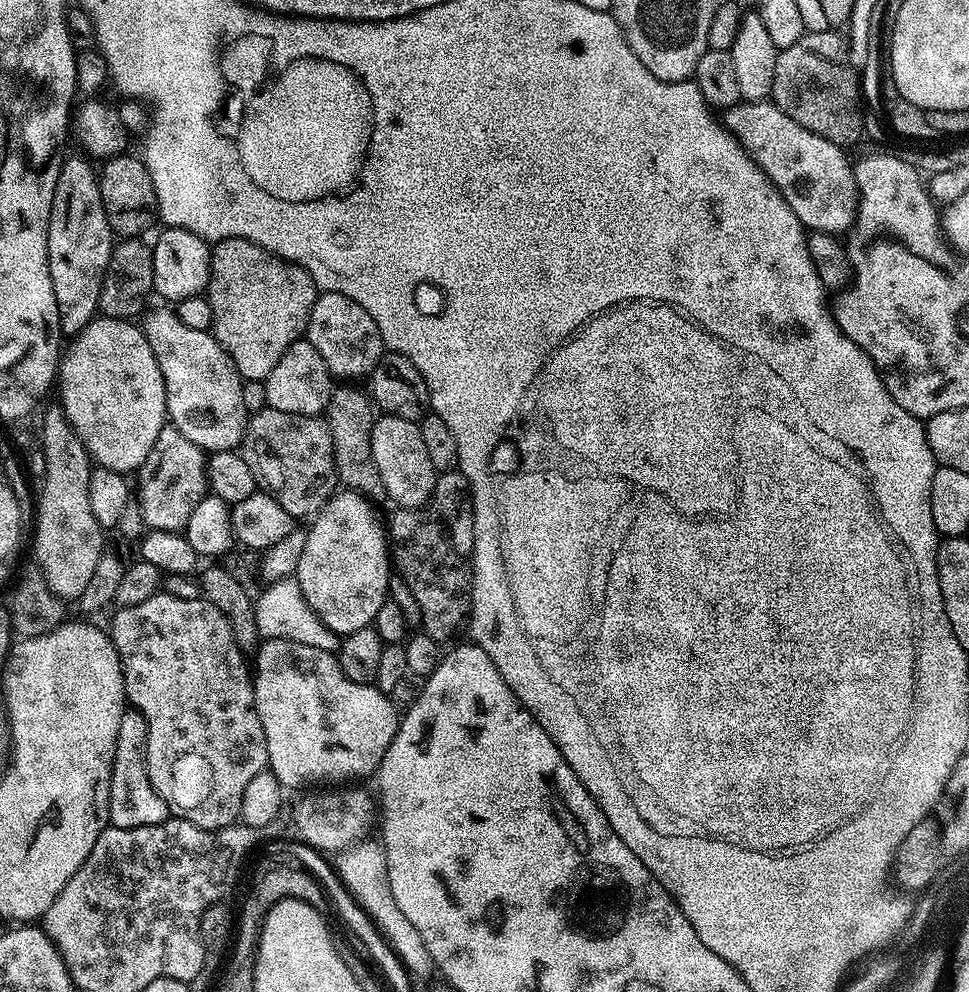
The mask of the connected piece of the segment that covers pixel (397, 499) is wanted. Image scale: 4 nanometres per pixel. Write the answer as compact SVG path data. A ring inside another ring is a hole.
M381 415L373 426L372 446L374 465L382 478L387 499L393 500L396 508L421 508L432 496L438 473L434 462L430 462L430 453L422 443L419 423Z

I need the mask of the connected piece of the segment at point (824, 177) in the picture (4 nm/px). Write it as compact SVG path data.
M749 100L735 104L733 108L725 108L722 112L722 123L731 132L744 148L752 161L768 176L768 181L782 194L782 198L794 210L805 229L814 232L831 232L844 234L852 227L856 218L856 173L853 161L848 161L848 156L841 145L830 142L810 130L806 126L798 126L790 114L786 114L777 104L768 100Z

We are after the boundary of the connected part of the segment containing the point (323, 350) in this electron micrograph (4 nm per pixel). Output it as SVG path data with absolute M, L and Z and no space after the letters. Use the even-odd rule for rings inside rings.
M320 292L317 295L310 310L306 338L310 346L322 354L322 360L333 377L344 382L359 381L359 376L367 377L386 354L378 322L374 322L374 318L370 318L370 314L366 314L364 307L354 302L354 298L346 298L346 294L337 292Z

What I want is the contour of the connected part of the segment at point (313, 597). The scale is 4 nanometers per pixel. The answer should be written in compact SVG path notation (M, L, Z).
M340 490L333 494L311 521L312 528L307 529L306 550L302 550L294 577L314 614L318 614L318 618L341 638L354 630L369 627L385 600L389 599L390 540L372 508L375 508L373 503L356 492Z

